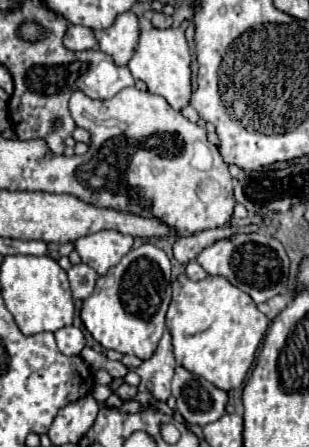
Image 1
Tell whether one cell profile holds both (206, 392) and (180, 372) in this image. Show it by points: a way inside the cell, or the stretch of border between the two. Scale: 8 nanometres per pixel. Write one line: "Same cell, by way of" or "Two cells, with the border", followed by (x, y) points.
Same cell, by way of (193, 383)

